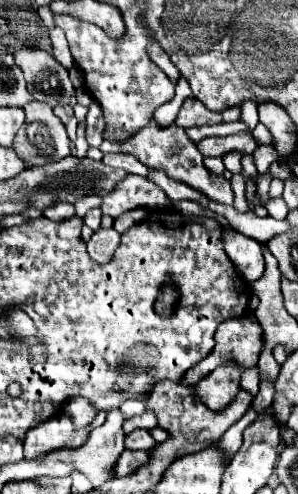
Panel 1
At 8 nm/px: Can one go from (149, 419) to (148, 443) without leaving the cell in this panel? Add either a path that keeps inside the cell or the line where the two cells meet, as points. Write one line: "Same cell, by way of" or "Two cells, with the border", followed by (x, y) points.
Two cells, with the border (126, 434), (131, 433), (132, 431), (134, 431), (134, 429), (137, 428), (146, 428), (150, 430)

